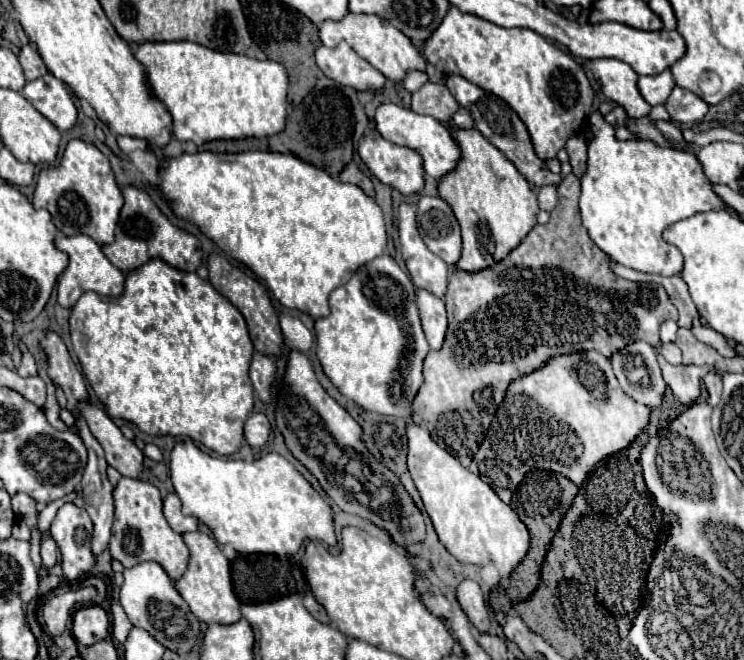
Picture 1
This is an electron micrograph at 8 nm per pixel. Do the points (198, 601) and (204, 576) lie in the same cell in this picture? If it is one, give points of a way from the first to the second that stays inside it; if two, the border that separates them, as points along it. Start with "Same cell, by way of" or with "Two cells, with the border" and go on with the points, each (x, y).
Same cell, by way of (199, 585)

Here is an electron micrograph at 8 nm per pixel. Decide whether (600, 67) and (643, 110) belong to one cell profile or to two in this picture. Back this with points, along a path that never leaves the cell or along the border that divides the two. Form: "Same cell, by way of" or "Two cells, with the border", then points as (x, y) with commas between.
Same cell, by way of (620, 79), (628, 101)

